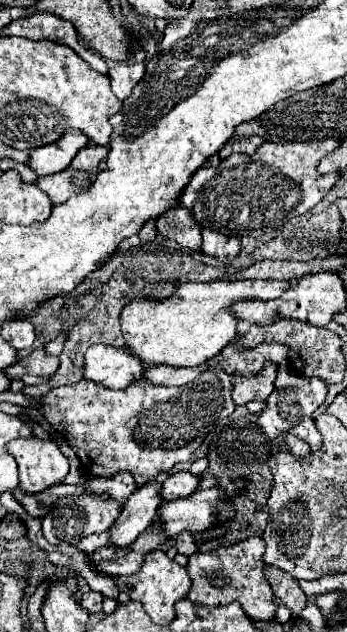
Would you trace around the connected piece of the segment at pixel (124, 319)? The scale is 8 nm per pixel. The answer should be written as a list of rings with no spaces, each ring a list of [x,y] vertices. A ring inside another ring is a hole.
[[[215,280],[215,282],[187,282],[181,284],[169,298],[139,298],[123,306],[119,322],[127,352],[141,358],[145,364],[167,364],[167,366],[199,366],[221,352],[237,334],[237,318],[229,306],[239,300],[273,300],[283,294],[287,282],[281,280]]]

